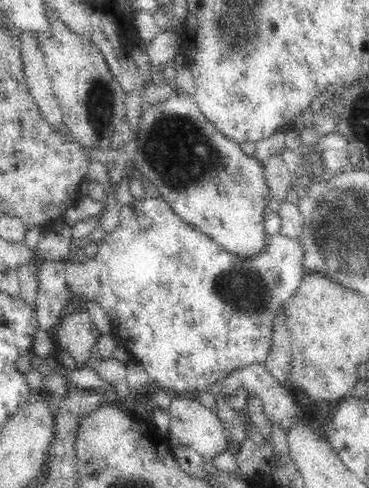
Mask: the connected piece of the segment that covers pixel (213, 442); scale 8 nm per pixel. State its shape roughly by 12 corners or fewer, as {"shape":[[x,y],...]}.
{"shape":[[175,396],[166,437],[210,468],[227,451],[221,419],[197,399]]}

